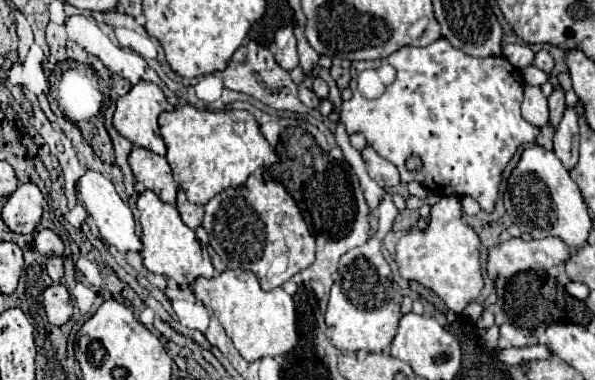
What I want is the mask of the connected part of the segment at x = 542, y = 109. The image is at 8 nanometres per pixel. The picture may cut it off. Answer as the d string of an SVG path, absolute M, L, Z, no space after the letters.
M526 85L524 87L522 117L528 123L536 125L536 127L544 127L548 123L548 101L542 95L540 87L532 87L532 85Z

